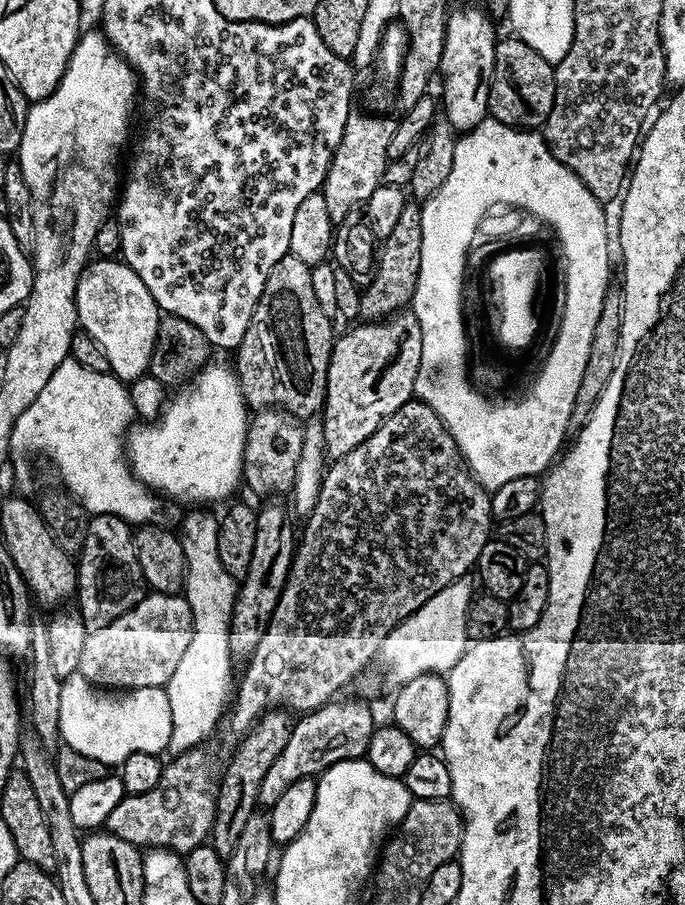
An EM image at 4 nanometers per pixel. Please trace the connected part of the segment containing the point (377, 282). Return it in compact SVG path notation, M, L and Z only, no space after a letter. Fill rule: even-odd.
M416 202L405 203L394 230L379 241L376 249L376 271L372 281L363 285L360 298L360 316L365 321L375 322L385 319L411 305L416 289L416 275L420 269L420 251L422 250L422 214L421 205Z

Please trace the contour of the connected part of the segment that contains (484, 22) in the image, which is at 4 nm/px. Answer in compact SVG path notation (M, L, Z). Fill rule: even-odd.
M464 8L461 12L449 11L444 26L444 45L440 59L439 75L444 75L444 112L452 131L469 132L483 120L489 119L488 103L494 74L494 54L498 35L492 29L493 21L487 11L480 8Z

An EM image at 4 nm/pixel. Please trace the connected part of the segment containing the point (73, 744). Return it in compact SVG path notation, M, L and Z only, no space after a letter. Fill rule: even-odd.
M81 672L63 677L60 740L78 754L90 754L98 762L119 766L130 754L163 753L170 742L170 698L164 688L129 688L112 691L97 688Z

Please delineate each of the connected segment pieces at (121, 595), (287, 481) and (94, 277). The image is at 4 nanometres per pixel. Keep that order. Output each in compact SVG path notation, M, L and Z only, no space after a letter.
M110 514L92 516L88 522L84 545L78 553L75 595L75 599L80 600L78 611L88 631L110 626L114 618L129 612L145 594L146 585L136 553L133 525Z
M262 408L251 413L246 434L246 446L244 447L244 474L243 487L249 488L260 498L276 498L279 492L291 493L294 474L298 466L298 458L302 456L302 442L304 441L304 429L297 417L291 416L282 408Z
M93 259L81 272L76 283L76 319L79 327L106 350L109 369L119 380L131 382L148 372L161 315L146 282L119 259Z

